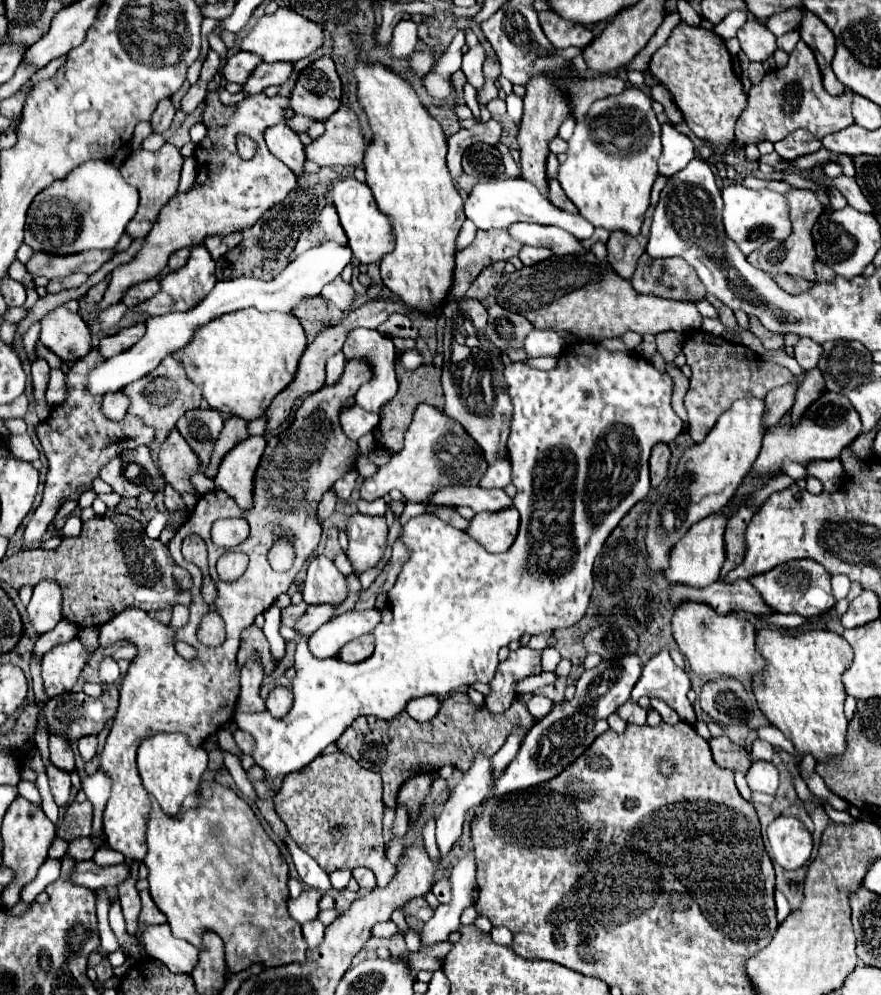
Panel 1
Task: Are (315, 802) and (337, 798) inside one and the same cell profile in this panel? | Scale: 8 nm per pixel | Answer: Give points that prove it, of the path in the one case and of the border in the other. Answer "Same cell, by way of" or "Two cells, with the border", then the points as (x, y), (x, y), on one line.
Same cell, by way of (324, 801)

